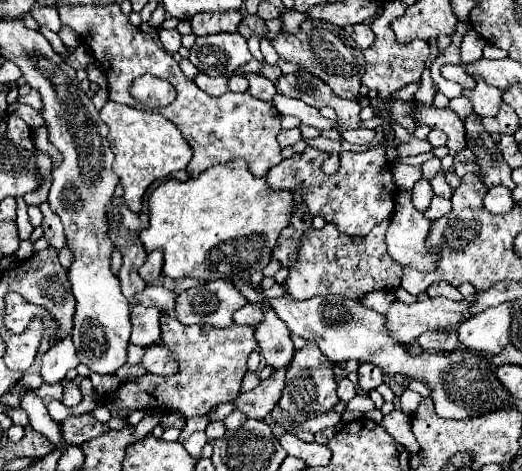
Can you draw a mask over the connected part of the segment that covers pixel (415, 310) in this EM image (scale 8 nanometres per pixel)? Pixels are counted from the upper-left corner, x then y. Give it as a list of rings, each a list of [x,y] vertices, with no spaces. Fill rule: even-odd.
[[[437,297],[437,299],[425,299],[425,301],[415,301],[411,305],[401,303],[399,299],[391,303],[391,307],[387,309],[387,313],[383,313],[385,317],[385,329],[387,333],[397,339],[397,343],[411,343],[415,341],[419,335],[423,335],[425,331],[431,329],[449,329],[449,331],[457,331],[457,325],[461,321],[465,321],[469,317],[469,307],[473,305],[473,301],[449,301],[445,297]]]

